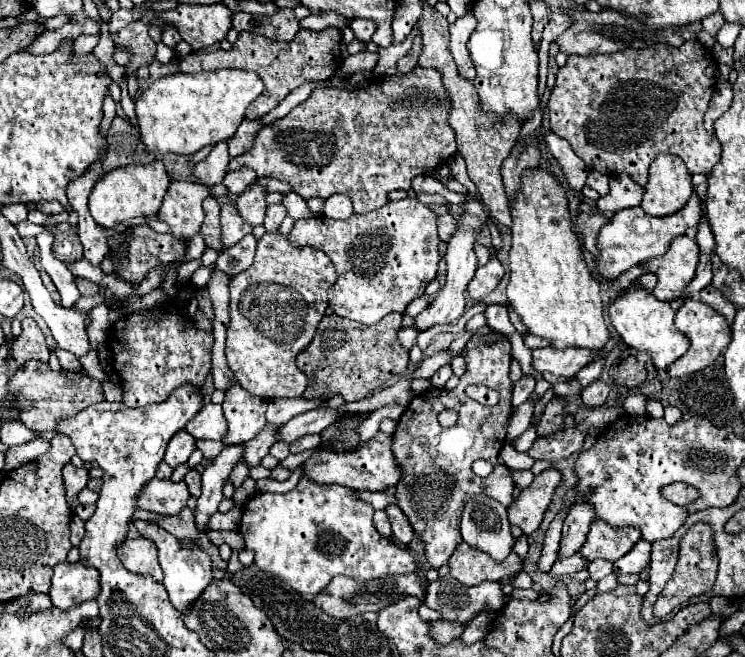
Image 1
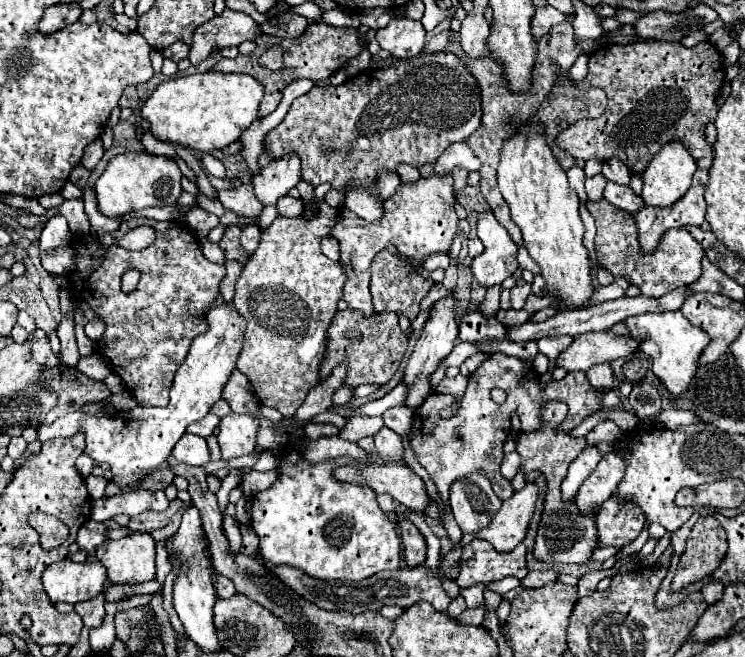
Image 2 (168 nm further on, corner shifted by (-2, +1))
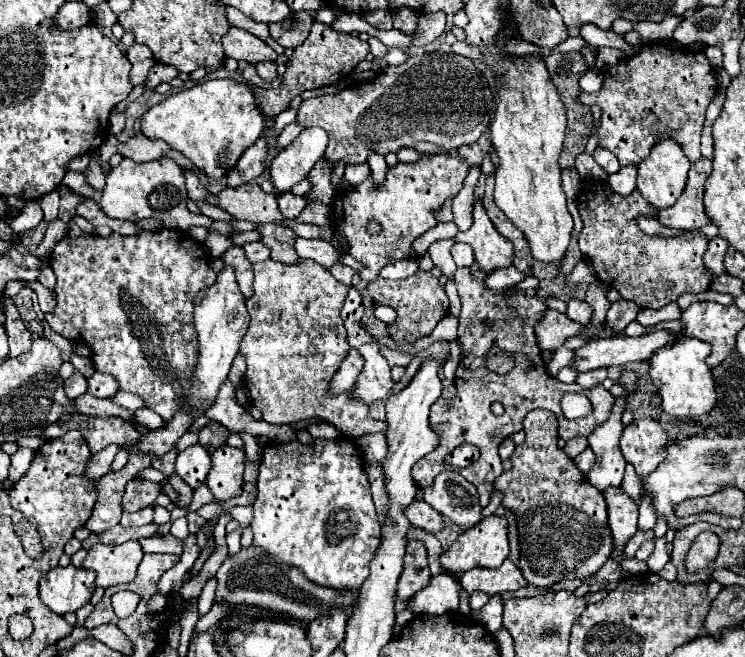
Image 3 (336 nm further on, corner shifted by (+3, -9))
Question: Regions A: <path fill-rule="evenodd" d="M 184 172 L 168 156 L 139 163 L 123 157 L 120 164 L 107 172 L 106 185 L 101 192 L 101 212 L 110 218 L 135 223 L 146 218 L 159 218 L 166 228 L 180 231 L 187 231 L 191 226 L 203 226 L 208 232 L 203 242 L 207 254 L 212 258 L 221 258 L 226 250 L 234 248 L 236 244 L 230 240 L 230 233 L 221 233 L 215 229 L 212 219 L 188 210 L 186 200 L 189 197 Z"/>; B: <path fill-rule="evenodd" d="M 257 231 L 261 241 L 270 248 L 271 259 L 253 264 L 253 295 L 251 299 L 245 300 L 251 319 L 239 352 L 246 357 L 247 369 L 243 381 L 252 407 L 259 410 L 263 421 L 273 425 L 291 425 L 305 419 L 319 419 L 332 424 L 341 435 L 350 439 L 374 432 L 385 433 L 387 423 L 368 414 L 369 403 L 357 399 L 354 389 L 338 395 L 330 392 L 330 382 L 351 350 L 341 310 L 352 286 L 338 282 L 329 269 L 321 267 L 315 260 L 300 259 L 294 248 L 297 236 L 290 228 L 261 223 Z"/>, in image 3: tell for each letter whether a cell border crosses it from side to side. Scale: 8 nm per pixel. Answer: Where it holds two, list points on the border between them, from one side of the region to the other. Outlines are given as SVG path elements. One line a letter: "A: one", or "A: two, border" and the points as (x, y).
A: one
B: two, border (270, 259), (286, 264), (297, 263), (301, 260)

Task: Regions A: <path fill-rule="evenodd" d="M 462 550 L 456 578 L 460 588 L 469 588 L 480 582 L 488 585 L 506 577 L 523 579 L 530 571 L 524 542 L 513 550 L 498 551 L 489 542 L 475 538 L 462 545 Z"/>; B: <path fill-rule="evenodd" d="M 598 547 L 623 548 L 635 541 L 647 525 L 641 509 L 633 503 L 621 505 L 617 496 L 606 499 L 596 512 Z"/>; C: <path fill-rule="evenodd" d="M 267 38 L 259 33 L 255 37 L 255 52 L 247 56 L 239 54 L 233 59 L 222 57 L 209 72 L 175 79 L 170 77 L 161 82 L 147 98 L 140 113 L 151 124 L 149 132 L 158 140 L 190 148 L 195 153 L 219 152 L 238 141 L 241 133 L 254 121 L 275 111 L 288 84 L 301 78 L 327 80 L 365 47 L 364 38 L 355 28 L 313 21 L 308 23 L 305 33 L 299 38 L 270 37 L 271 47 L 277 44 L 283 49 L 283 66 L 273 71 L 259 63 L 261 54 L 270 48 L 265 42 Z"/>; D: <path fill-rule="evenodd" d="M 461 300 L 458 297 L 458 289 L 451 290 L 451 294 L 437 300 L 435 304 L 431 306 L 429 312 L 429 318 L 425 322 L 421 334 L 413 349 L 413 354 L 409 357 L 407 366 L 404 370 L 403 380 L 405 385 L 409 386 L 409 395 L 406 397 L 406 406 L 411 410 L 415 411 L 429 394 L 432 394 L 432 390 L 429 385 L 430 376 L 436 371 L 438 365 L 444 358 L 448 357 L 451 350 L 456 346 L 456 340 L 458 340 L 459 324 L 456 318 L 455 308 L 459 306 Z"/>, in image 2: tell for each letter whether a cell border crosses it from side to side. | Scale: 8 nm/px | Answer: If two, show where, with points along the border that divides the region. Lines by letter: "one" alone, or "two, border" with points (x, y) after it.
A: one
B: one
C: two, border (210, 71), (242, 72), (254, 77), (263, 87), (263, 95), (257, 109), (260, 117)
D: one

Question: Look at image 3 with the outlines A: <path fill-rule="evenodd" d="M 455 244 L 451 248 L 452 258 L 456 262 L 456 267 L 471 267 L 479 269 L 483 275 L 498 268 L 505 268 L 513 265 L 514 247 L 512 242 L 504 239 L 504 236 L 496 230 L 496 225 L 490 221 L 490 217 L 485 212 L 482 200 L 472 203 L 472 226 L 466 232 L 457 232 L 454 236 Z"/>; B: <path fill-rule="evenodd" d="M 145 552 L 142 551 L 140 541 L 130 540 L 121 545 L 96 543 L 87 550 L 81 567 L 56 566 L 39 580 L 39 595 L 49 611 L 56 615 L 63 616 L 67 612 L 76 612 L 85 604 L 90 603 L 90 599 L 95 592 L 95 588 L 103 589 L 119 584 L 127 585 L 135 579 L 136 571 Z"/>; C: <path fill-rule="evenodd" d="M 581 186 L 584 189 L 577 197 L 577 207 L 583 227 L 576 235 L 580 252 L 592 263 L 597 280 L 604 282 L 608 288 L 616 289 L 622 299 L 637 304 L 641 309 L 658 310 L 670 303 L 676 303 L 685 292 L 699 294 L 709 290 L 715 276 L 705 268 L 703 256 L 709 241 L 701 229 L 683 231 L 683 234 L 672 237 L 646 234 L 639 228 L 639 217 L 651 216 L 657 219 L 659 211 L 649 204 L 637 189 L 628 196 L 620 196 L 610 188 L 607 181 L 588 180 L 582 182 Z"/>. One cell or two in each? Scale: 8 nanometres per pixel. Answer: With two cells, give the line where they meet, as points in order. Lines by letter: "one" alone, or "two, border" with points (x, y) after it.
A: two, border (456, 243), (464, 242), (471, 248), (476, 265)
B: two, border (81, 567), (90, 569), (94, 573), (96, 587)
C: one

